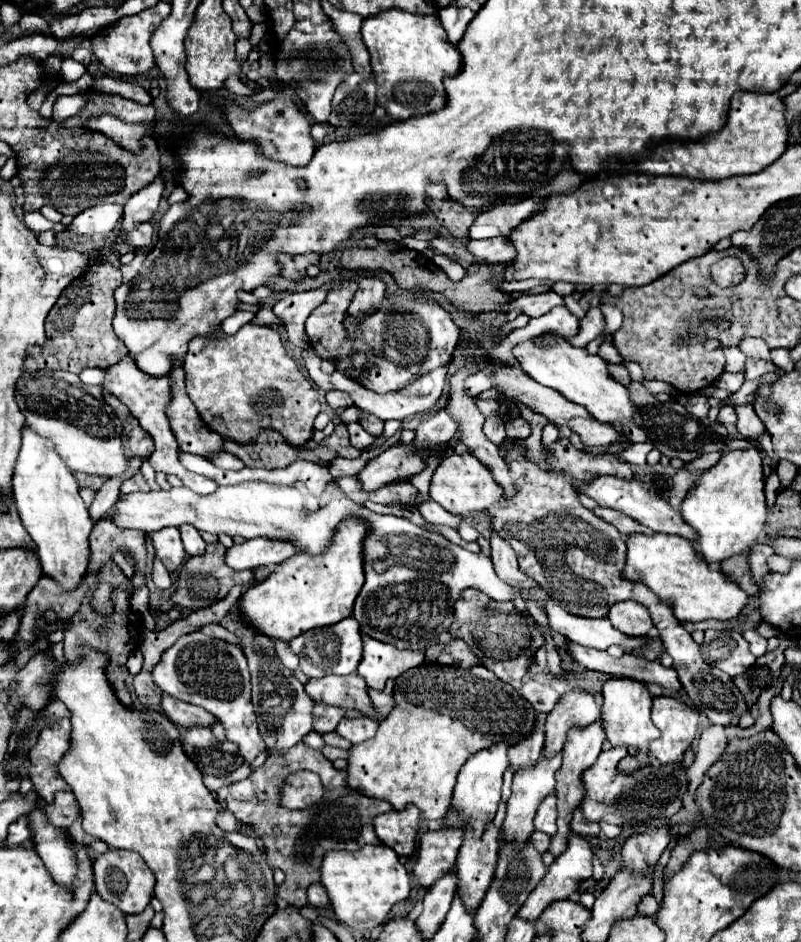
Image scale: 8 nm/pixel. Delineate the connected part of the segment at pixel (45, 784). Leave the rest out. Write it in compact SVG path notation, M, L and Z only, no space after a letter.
M61 719L55 727L43 729L39 741L29 751L29 777L39 793L39 797L51 805L57 791L69 791L69 785L59 775L59 761L71 747L71 723L69 719Z

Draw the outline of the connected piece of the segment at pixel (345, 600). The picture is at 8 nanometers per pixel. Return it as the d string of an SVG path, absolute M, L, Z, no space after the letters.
M347 519L339 525L333 545L323 555L313 557L299 551L287 561L279 563L265 581L251 585L239 599L243 619L247 619L255 631L263 631L263 635L271 639L289 643L309 629L327 627L349 617L353 601L363 587L361 543L367 531L369 527L359 519Z

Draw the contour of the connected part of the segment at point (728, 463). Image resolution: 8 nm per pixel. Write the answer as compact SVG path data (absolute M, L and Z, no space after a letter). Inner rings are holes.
M751 447L745 451L731 451L731 453L723 455L719 459L719 465L705 471L695 481L695 485L689 489L689 493L685 495L685 499L679 507L679 513L685 519L685 523L689 523L689 527L695 529L695 533L697 533L697 539L693 541L695 553L707 565L715 565L729 557L743 555L749 551L749 545L753 545L759 539L759 535L765 529L765 519L767 519L763 487L765 485L763 485L763 473L761 473L761 457L759 457L759 451L755 447Z

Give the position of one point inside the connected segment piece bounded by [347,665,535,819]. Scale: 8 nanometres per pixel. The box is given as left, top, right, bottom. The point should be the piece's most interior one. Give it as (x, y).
(442, 715)

